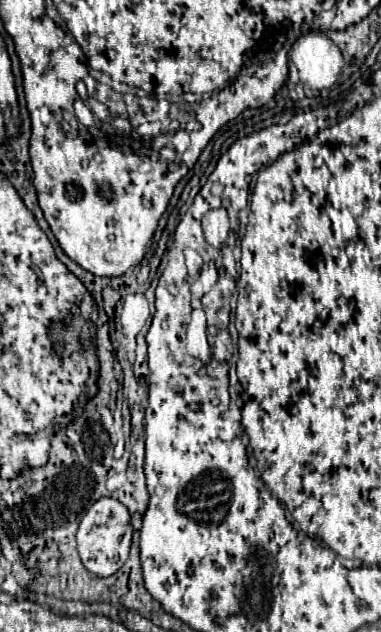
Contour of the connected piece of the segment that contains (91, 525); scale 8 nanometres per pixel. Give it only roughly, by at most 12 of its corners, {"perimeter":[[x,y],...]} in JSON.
{"perimeter":[[102,497],[82,517],[80,559],[110,577],[130,551],[128,509]]}

